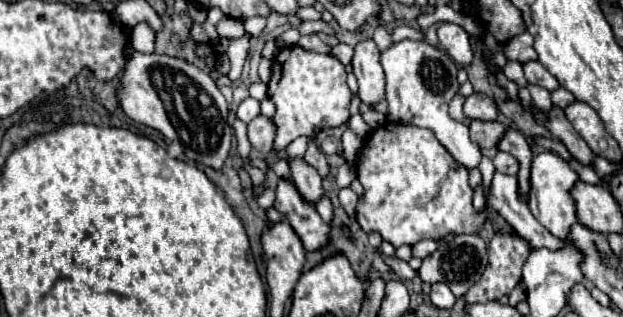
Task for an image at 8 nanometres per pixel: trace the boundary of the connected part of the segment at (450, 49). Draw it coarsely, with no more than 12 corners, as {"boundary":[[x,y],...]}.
{"boundary":[[452,22],[438,26],[438,40],[462,66],[472,62],[468,32]]}

